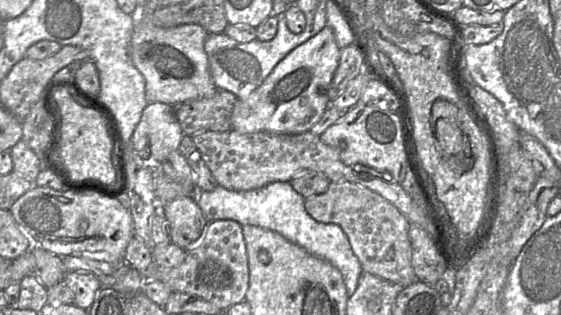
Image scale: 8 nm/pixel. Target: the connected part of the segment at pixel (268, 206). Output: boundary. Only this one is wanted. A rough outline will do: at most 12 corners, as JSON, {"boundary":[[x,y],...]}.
{"boundary":[[290,182],[193,196],[208,222],[274,231],[336,267],[348,297],[363,270],[340,226]]}

